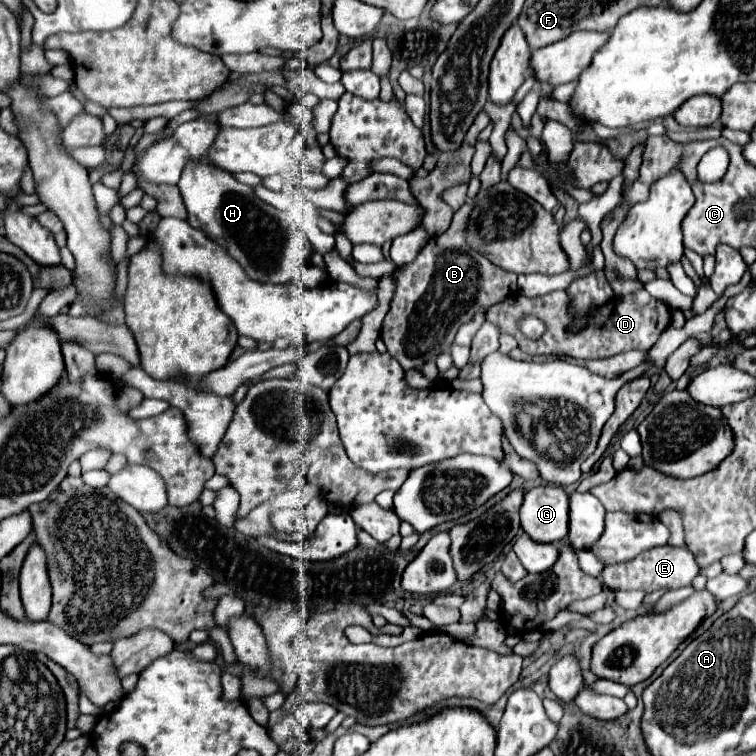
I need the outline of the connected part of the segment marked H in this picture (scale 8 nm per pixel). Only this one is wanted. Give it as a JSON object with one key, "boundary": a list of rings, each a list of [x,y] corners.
{"boundary":[[[190,161],[178,181],[178,189],[188,211],[188,223],[224,247],[224,251],[244,267],[250,279],[258,283],[292,283],[294,271],[310,263],[314,247],[306,231],[286,213],[260,201],[252,187],[238,183],[232,173]]]}

